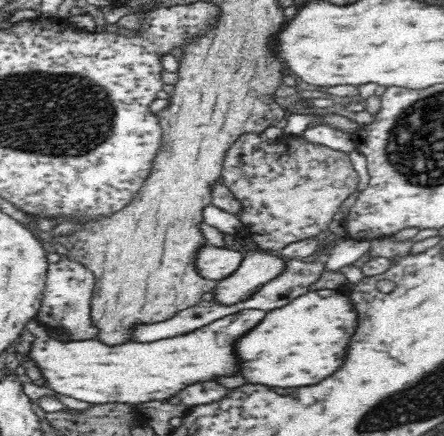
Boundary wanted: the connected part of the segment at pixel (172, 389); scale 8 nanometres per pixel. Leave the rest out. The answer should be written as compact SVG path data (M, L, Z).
M243 309L234 315L218 319L216 323L210 323L208 327L196 329L186 335L146 343L132 341L124 343L124 347L106 347L97 339L74 340L70 343L54 341L48 337L46 327L36 316L25 325L25 329L29 333L35 333L36 341L31 351L32 360L36 360L36 366L42 368L44 378L48 380L48 387L54 392L92 404L112 402L138 404L148 403L148 401L168 401L190 385L208 383L208 381L216 381L222 377L242 375L242 361L238 359L236 343L246 333L230 333L230 331L252 331L260 325L260 321L266 314L266 311L259 309Z

